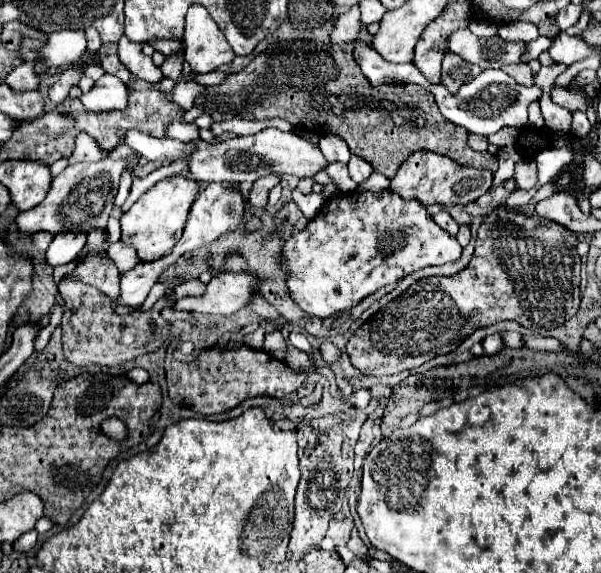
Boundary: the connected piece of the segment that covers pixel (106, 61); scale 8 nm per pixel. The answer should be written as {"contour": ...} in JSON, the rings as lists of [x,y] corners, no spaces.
{"contour":[[[114,42],[114,44],[104,44],[102,50],[100,50],[100,56],[102,56],[102,62],[100,62],[100,64],[106,68],[108,74],[118,76],[118,78],[120,78],[122,82],[126,82],[126,84],[138,80],[138,78],[120,62],[120,58],[118,58],[118,44],[116,44],[116,42]]]}

